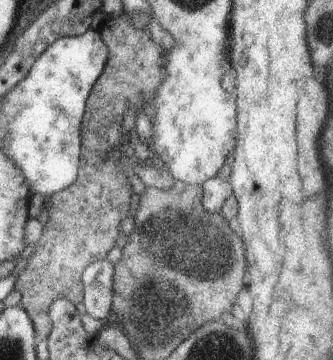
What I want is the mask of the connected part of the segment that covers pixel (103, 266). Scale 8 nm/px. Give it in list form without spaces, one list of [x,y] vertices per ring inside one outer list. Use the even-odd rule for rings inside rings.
[[[104,259],[91,262],[82,275],[82,304],[92,318],[109,316],[113,301],[113,276],[115,265]]]

